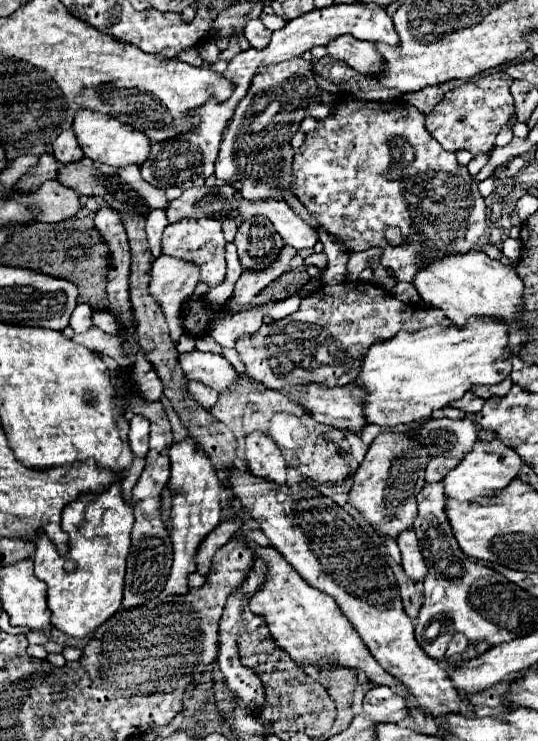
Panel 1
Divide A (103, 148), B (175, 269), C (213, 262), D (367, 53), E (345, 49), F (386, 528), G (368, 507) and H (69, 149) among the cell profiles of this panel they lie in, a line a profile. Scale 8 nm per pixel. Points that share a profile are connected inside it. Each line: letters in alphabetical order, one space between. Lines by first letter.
A
B
C
D E
F G
H

